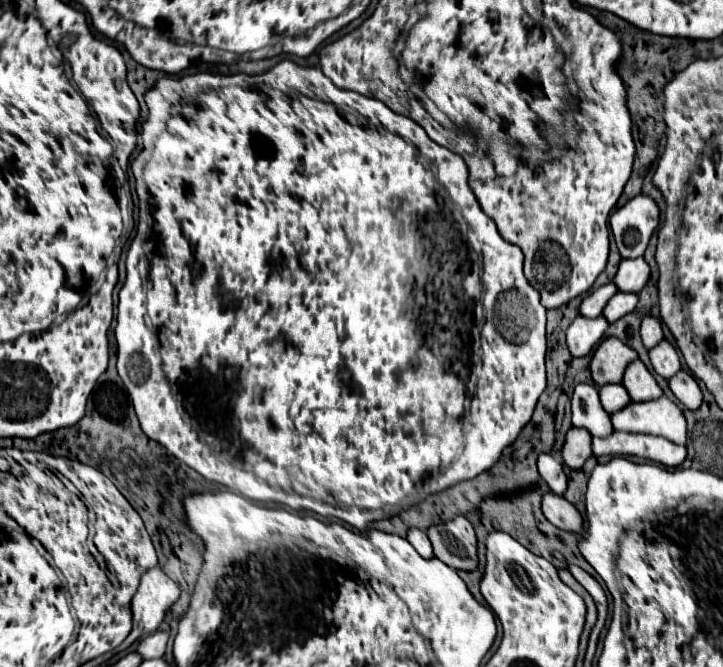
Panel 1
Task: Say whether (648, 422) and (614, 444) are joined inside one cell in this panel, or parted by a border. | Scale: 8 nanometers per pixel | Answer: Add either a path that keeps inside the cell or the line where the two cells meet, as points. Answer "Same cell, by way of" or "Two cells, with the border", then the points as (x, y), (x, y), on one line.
Two cells, with the border (614, 431), (656, 435), (657, 437), (664, 437), (665, 439), (668, 439), (669, 441), (671, 441), (671, 443), (676, 443), (677, 445), (685, 446)

